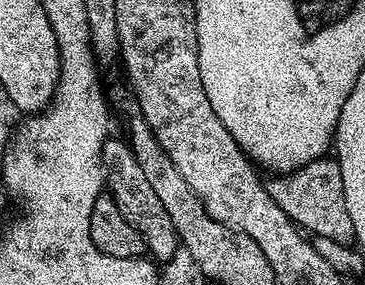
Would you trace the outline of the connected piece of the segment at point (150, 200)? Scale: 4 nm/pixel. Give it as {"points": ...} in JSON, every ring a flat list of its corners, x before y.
{"points":[[115,135,108,136,103,143,103,167,105,170,106,192,115,200,121,215,129,219,129,224,137,227,141,239,147,245,147,253,156,262,167,262,180,248,181,242,173,227,173,219,169,219,161,199,157,199,153,186,145,180,145,171,141,171,141,163,137,163,137,155,133,155,130,144]]}

